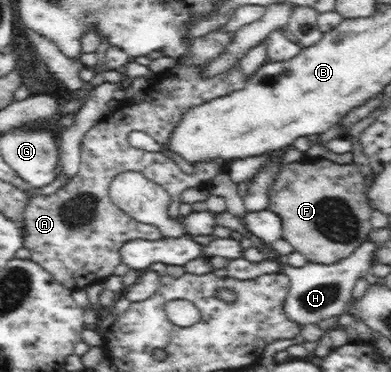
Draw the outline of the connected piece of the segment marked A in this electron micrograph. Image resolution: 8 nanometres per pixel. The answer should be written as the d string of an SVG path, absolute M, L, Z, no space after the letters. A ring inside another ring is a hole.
M176 66L170 72L160 78L160 82L152 84L146 94L148 100L140 106L122 108L114 114L110 114L98 125L93 126L84 133L81 140L81 162L78 172L64 186L53 193L44 195L36 194L31 197L28 208L24 212L22 225L24 226L24 246L30 254L29 260L38 263L55 278L55 281L62 283L68 290L84 289L87 286L104 280L114 274L114 268L123 262L120 248L128 241L137 238L144 241L160 240L163 238L162 231L149 230L148 226L138 226L137 220L127 216L122 209L118 208L110 198L109 186L117 174L126 171L134 171L143 174L148 180L163 186L171 196L170 215L178 217L180 210L180 194L185 188L198 188L198 190L212 190L224 174L232 174L232 162L235 158L216 158L205 162L184 162L179 154L166 152L164 146L171 135L173 128L180 122L182 114L190 110L192 106L204 105L209 100L224 97L234 90L243 89L246 82L250 80L247 75L236 70L226 69L212 77L202 76L204 66ZM134 130L142 130L156 140L156 150L146 151L136 148L130 144L128 134Z

